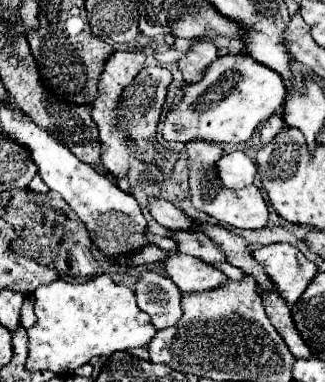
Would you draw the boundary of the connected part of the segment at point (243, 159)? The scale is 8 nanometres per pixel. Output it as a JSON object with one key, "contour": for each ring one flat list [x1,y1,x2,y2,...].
{"contour":[[230,152,216,162,220,180,226,188,240,190,256,180,256,164,244,152]]}

